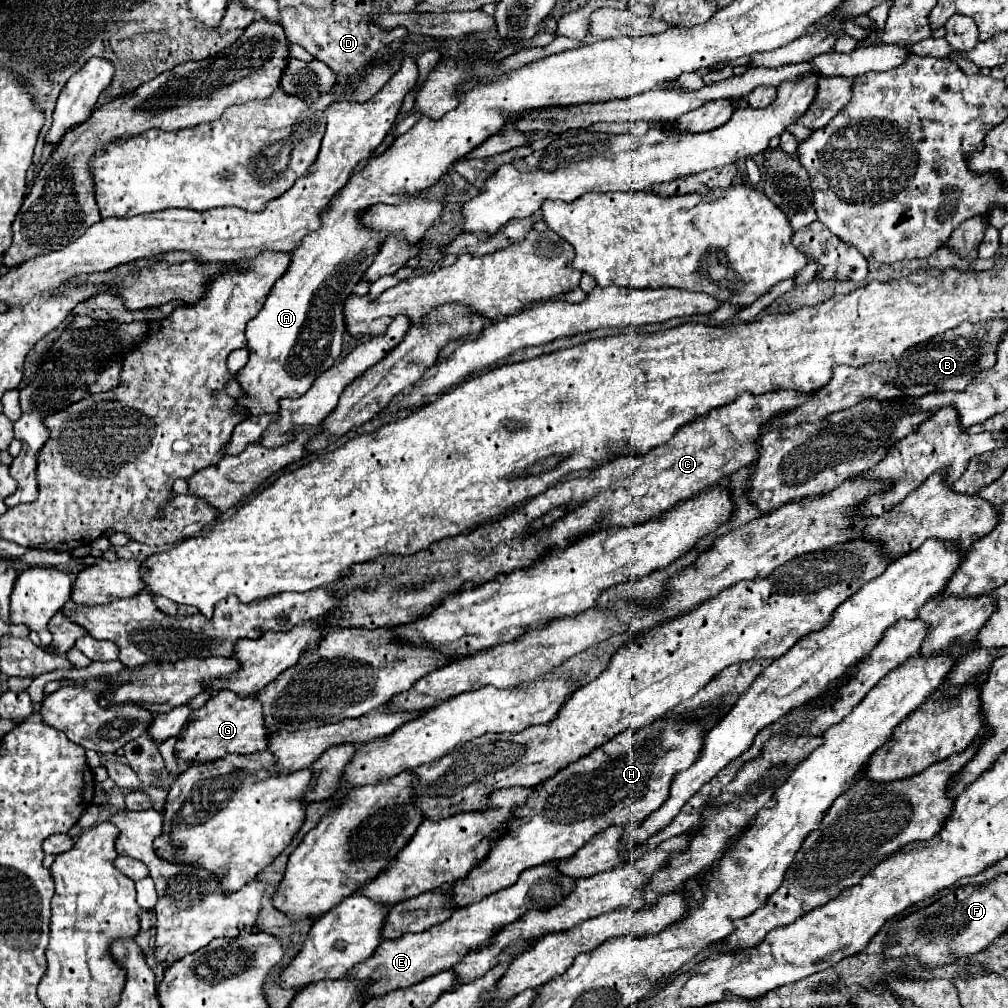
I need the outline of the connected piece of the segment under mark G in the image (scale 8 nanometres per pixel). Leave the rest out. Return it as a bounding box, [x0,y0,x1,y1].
[174,690,268,764]

